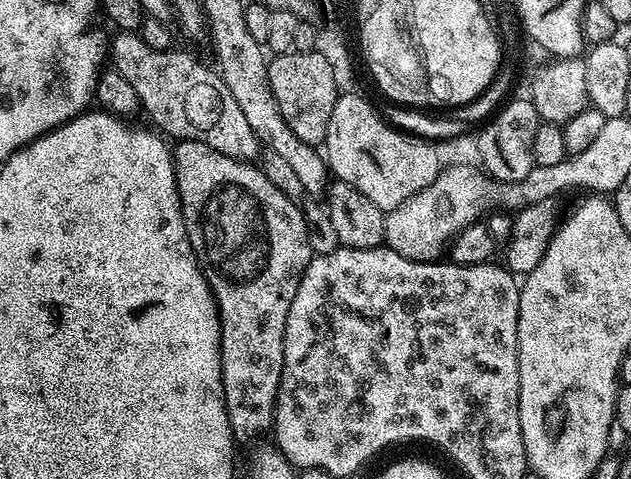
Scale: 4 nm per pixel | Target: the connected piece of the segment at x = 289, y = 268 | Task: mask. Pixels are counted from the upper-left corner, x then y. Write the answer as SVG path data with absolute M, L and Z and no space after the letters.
M177 141L172 146L173 166L175 167L175 179L177 190L181 200L181 210L185 220L185 230L189 236L189 242L193 252L197 254L197 261L201 265L203 275L211 287L213 297L217 301L217 310L221 316L221 382L225 392L225 406L231 423L234 442L253 441L256 437L268 434L273 428L273 416L277 411L277 392L283 375L283 339L287 327L287 311L291 311L291 299L295 299L295 291L299 291L299 283L303 279L305 269L315 254L307 243L307 223L305 222L305 210L296 201L292 201L271 179L267 179L264 168L247 161L236 161L211 147L207 143L198 141Z

